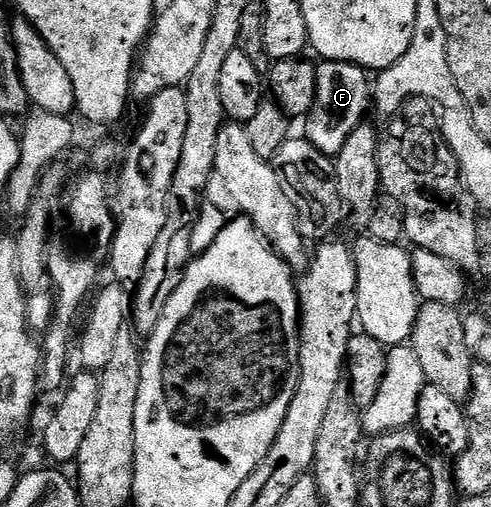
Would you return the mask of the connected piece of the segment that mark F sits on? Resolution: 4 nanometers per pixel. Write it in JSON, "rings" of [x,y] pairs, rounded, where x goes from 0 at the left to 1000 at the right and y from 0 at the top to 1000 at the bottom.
{"rings":[[[654,120],[644,134],[644,187],[617,243],[617,270],[640,284],[648,300],[680,308],[697,300],[697,284],[713,276],[713,260],[743,239],[747,217],[754,217],[754,154],[741,132],[717,122]]]}

